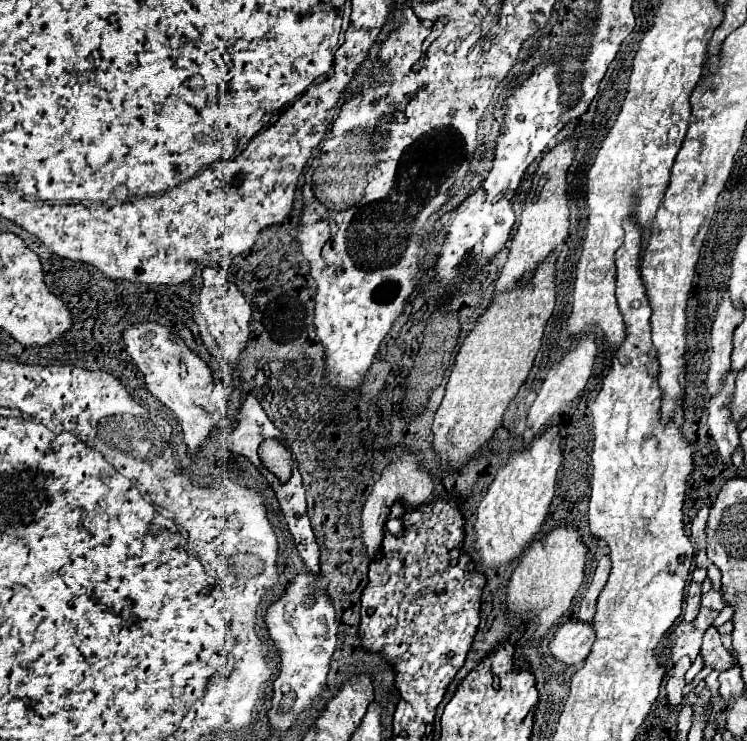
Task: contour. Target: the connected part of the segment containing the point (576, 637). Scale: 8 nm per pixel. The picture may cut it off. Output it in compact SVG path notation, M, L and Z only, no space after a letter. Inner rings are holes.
M570 620L558 628L550 640L550 652L564 664L580 664L590 654L594 644L594 630L586 622Z

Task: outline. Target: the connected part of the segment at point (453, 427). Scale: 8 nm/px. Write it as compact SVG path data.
M552 252L526 284L518 282L512 290L496 296L460 346L446 386L446 396L432 424L434 450L442 456L444 464L456 468L476 456L494 436L510 400L526 382L540 350L546 322L554 312L556 260L558 252Z

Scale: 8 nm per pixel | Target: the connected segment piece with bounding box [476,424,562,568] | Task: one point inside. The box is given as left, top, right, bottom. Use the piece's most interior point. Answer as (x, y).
(511, 514)

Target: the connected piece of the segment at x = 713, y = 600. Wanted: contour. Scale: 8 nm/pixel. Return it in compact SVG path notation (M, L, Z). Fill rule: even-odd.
M710 590L710 592L706 592L704 596L702 596L702 606L710 606L712 610L722 610L724 606L726 606L726 602L724 602L724 598L722 598L722 594L720 594L720 590Z

